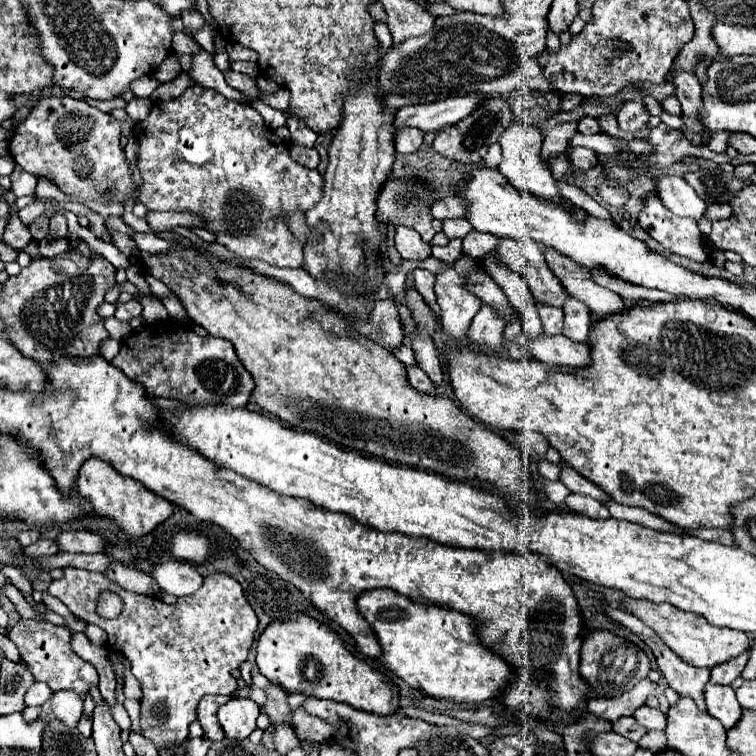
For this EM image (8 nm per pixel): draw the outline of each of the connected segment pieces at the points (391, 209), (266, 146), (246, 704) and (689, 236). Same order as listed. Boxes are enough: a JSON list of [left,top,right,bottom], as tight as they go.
[[376,176,434,242],[134,86,324,268],[218,698,260,740],[638,194,710,262]]

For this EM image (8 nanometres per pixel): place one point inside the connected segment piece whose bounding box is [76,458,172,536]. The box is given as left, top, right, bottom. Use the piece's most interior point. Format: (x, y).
(137, 510)

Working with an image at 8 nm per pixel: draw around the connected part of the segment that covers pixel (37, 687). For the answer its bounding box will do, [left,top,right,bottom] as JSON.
[26,682,52,706]

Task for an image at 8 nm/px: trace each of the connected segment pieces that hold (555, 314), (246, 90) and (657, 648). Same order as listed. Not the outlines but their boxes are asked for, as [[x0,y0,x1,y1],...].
[[538,302,564,334],[224,70,260,100],[640,636,710,710]]

